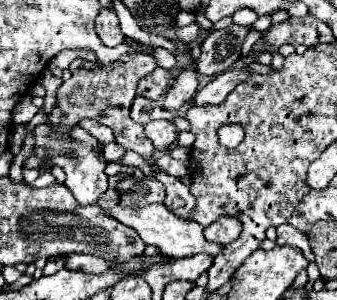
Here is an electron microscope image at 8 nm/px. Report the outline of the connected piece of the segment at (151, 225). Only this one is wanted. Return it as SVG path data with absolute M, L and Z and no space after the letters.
M118 173L114 177L108 177L108 191L100 195L98 199L98 205L100 209L104 209L104 213L108 213L110 217L114 217L116 221L120 221L122 225L128 225L132 227L146 245L154 245L160 249L162 255L168 255L168 257L192 257L196 253L208 253L208 255L218 255L222 253L222 245L216 245L216 243L208 243L202 235L204 227L196 221L184 221L180 217L176 217L164 203L152 203L152 205L146 205L146 207L122 207L120 205L120 191L118 191L118 183L122 179L126 179L128 175L126 173Z

